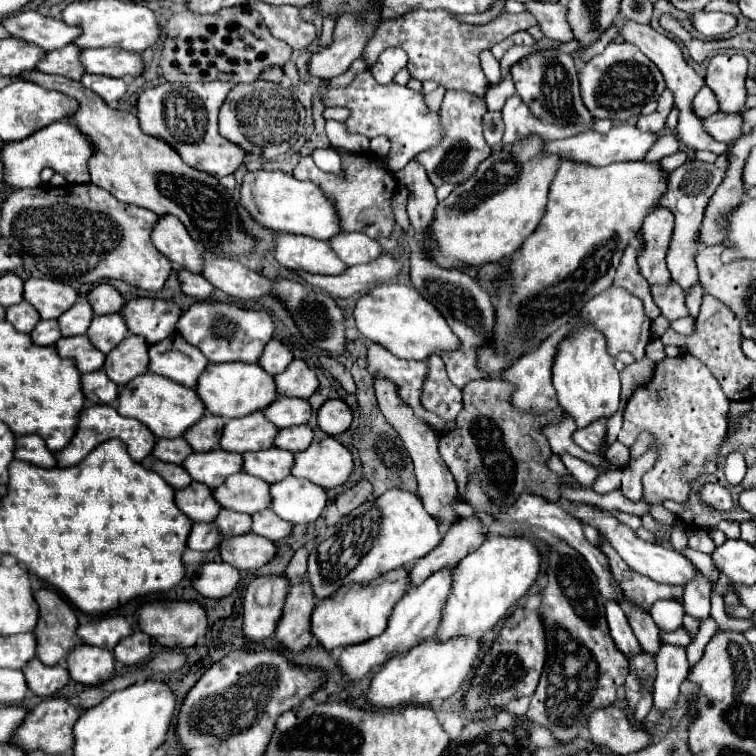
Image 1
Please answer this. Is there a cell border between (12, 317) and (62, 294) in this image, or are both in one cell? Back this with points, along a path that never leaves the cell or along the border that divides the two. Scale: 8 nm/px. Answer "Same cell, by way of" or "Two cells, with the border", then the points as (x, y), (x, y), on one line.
Two cells, with the border (24, 300), (28, 301), (37, 310), (37, 313), (39, 313), (39, 315), (42, 317), (42, 320)

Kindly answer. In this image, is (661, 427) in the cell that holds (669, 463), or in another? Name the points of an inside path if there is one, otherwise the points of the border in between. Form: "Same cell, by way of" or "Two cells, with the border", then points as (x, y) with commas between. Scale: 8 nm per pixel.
Same cell, by way of (672, 444)

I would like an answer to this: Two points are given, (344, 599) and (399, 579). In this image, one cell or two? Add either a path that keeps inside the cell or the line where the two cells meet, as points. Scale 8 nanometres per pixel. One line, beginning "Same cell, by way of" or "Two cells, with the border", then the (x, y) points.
Same cell, by way of (395, 587)

